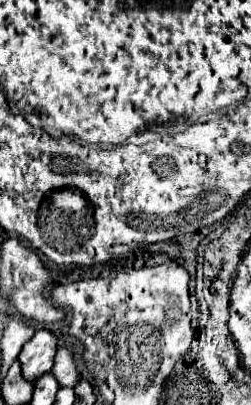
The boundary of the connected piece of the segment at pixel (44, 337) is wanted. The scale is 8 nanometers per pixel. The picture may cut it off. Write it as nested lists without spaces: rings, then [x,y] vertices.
[[[47,329],[35,331],[33,339],[29,339],[29,343],[19,353],[19,363],[21,363],[23,377],[33,383],[41,375],[49,373],[51,367],[53,367],[55,351],[57,351],[55,335]]]

